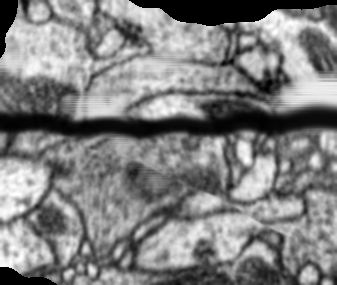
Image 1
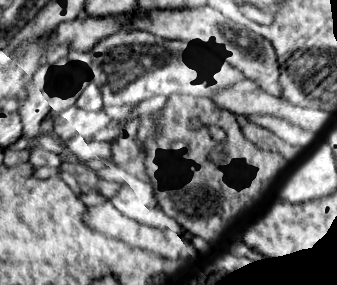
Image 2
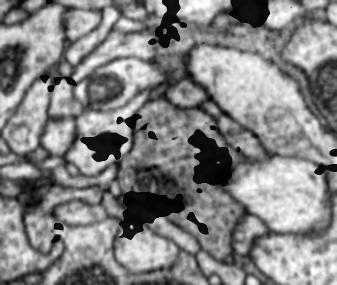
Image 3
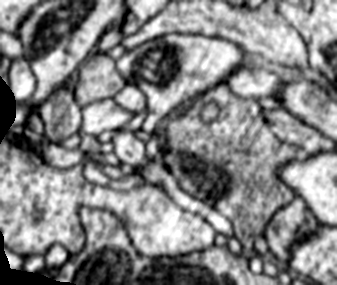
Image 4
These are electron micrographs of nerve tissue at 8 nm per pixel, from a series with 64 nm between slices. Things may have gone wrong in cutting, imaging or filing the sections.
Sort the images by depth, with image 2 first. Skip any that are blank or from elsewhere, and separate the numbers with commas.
2, 1, 4, 3

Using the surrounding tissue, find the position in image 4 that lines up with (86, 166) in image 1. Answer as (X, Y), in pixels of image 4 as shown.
(280, 174)

